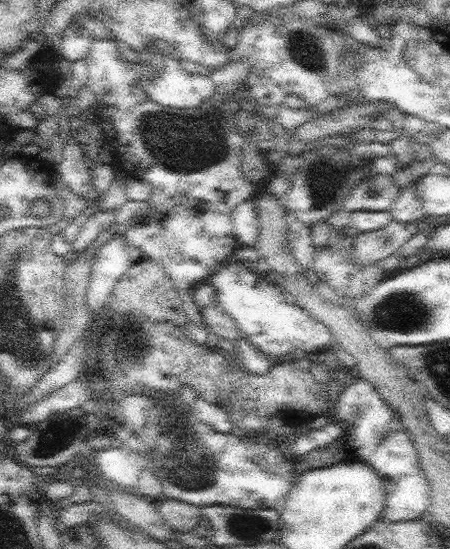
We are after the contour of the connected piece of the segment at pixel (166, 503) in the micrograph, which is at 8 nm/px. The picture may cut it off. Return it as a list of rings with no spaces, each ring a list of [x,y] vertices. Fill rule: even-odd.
[[[169,498],[158,503],[158,509],[162,519],[176,532],[193,531],[204,516],[204,507]]]

